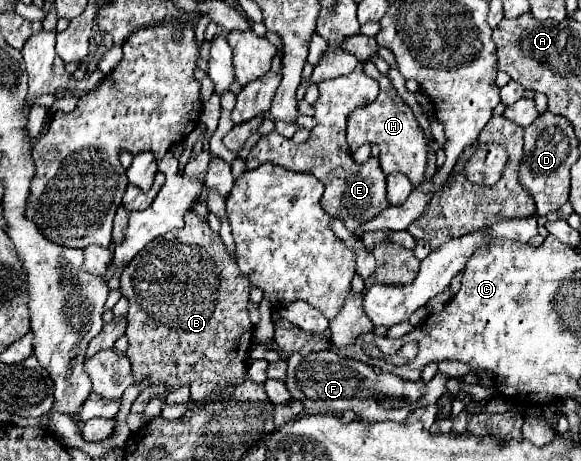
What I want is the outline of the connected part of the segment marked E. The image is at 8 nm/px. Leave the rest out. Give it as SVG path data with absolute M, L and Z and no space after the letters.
M359 63L353 73L345 77L321 81L317 87L321 95L313 105L317 127L311 131L311 139L307 143L295 145L291 139L281 137L277 131L263 135L247 157L247 169L255 169L257 165L271 161L275 165L281 165L297 173L311 173L325 185L325 193L321 199L323 211L329 213L331 217L341 219L347 229L355 233L360 223L367 222L369 217L377 217L383 211L383 203L389 203L385 195L385 173L381 171L379 161L369 159L363 165L355 165L345 141L349 113L357 105L373 103L379 93L379 85L375 79L363 73L363 63Z

